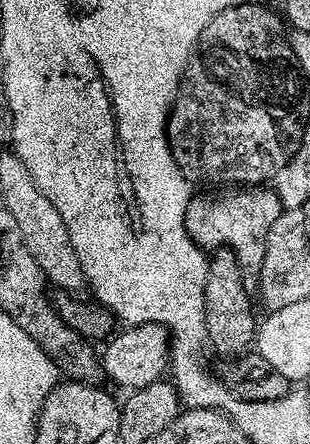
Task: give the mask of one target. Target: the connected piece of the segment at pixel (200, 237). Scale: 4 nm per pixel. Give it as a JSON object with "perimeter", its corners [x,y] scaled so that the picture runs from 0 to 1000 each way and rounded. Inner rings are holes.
{"perimeter":[[[761,417],[719,426],[665,426],[655,439],[616,437],[613,459],[594,471],[594,511],[626,545],[652,561],[739,561],[768,581],[771,595],[794,606],[829,606],[845,595],[865,516],[877,498],[903,489],[913,462],[903,444],[871,417]]]}

